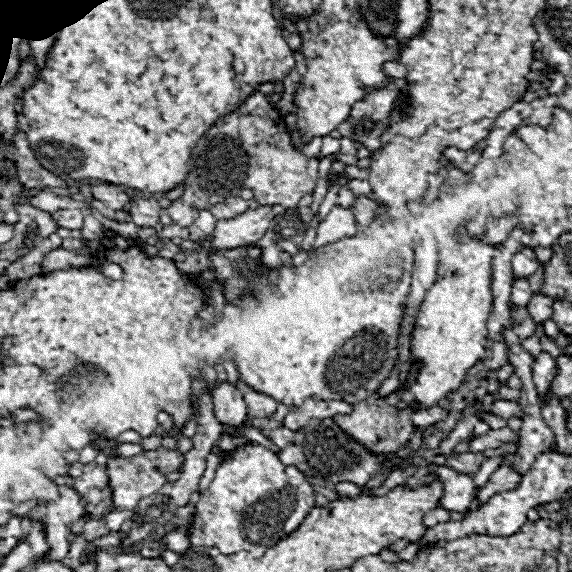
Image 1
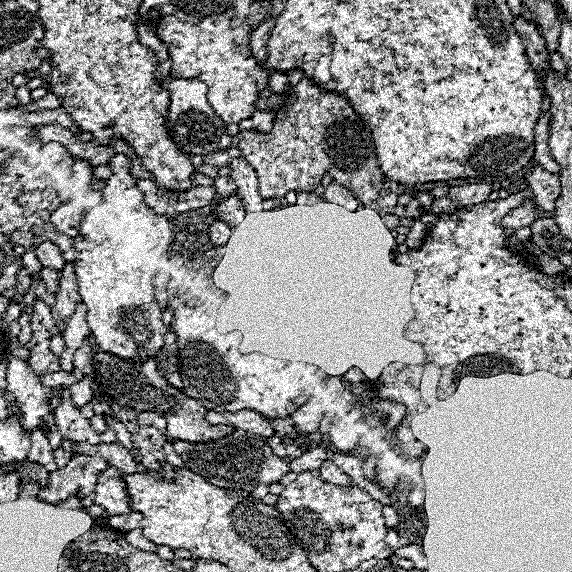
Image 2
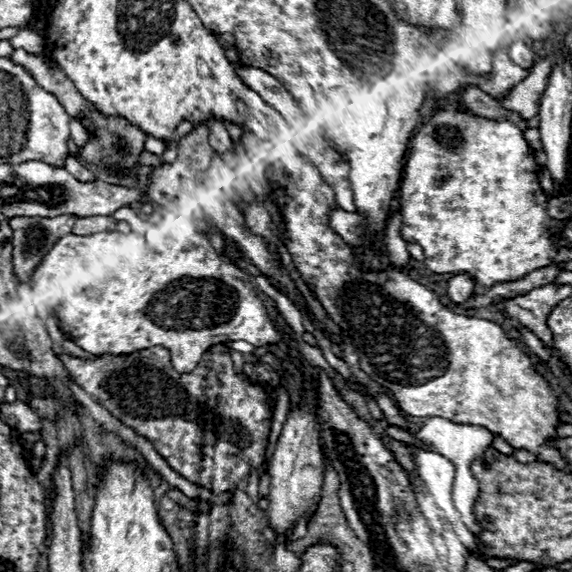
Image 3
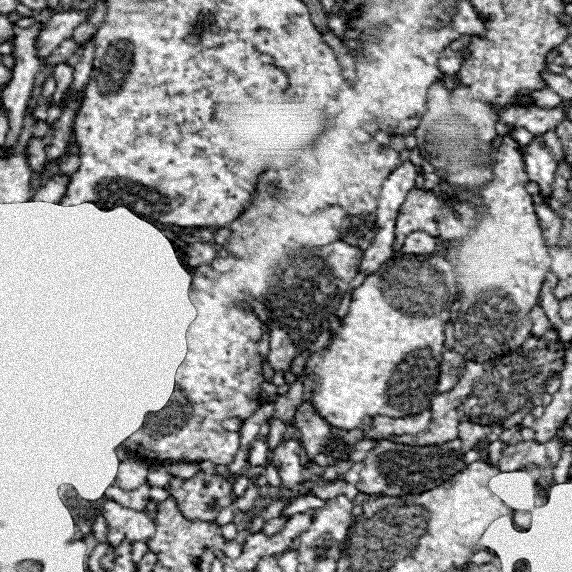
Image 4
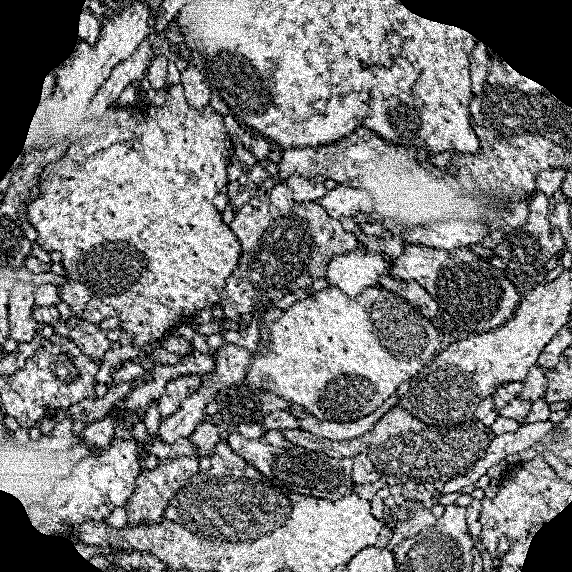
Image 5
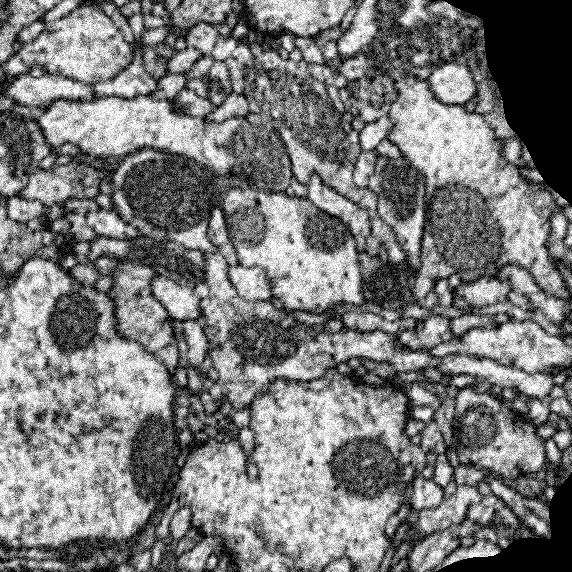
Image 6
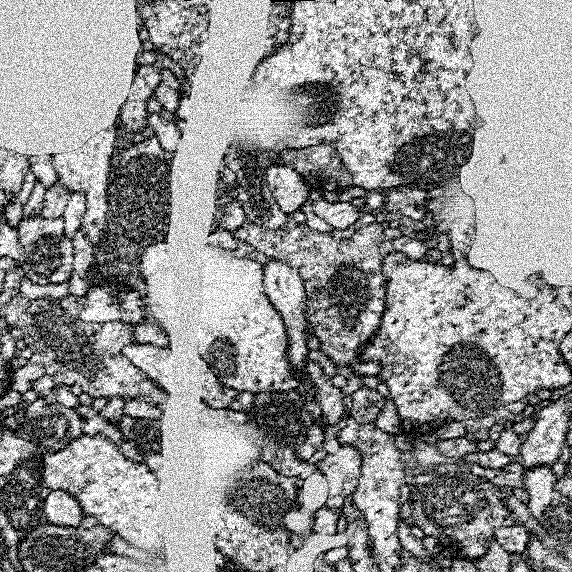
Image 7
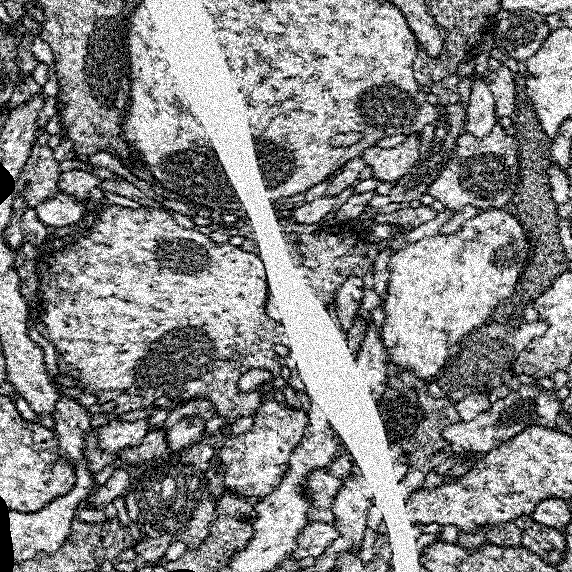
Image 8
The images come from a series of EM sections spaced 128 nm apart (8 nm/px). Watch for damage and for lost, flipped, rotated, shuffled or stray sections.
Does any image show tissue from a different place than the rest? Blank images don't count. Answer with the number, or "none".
3

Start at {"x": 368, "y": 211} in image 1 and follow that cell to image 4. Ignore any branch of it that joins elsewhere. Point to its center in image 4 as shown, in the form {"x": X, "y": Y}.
{"x": 419, "y": 243}

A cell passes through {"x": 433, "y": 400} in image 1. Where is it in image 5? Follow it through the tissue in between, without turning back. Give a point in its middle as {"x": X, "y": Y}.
{"x": 445, "y": 395}

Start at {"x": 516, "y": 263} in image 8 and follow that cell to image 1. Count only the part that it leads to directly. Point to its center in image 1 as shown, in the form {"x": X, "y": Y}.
{"x": 333, "y": 334}

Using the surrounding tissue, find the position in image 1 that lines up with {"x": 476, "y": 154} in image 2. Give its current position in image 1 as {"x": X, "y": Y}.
{"x": 95, "y": 159}

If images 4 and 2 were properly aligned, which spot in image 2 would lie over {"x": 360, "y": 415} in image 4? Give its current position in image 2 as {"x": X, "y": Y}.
{"x": 260, "y": 403}

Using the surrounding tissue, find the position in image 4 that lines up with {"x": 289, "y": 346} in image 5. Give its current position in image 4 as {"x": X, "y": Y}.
{"x": 350, "y": 369}

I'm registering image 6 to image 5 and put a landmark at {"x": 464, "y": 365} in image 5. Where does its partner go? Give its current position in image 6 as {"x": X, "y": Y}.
{"x": 227, "y": 157}

